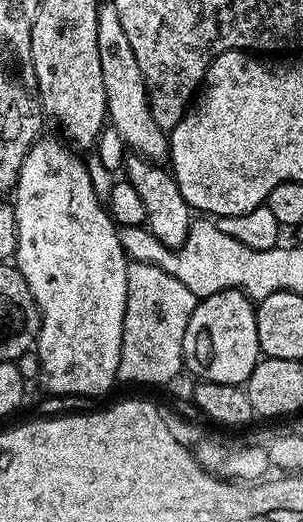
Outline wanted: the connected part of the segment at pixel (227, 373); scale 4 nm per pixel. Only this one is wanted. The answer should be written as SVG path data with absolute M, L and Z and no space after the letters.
M226 288L196 303L183 343L183 363L192 377L196 372L207 372L206 383L242 385L260 359L255 304L251 297L238 288Z

